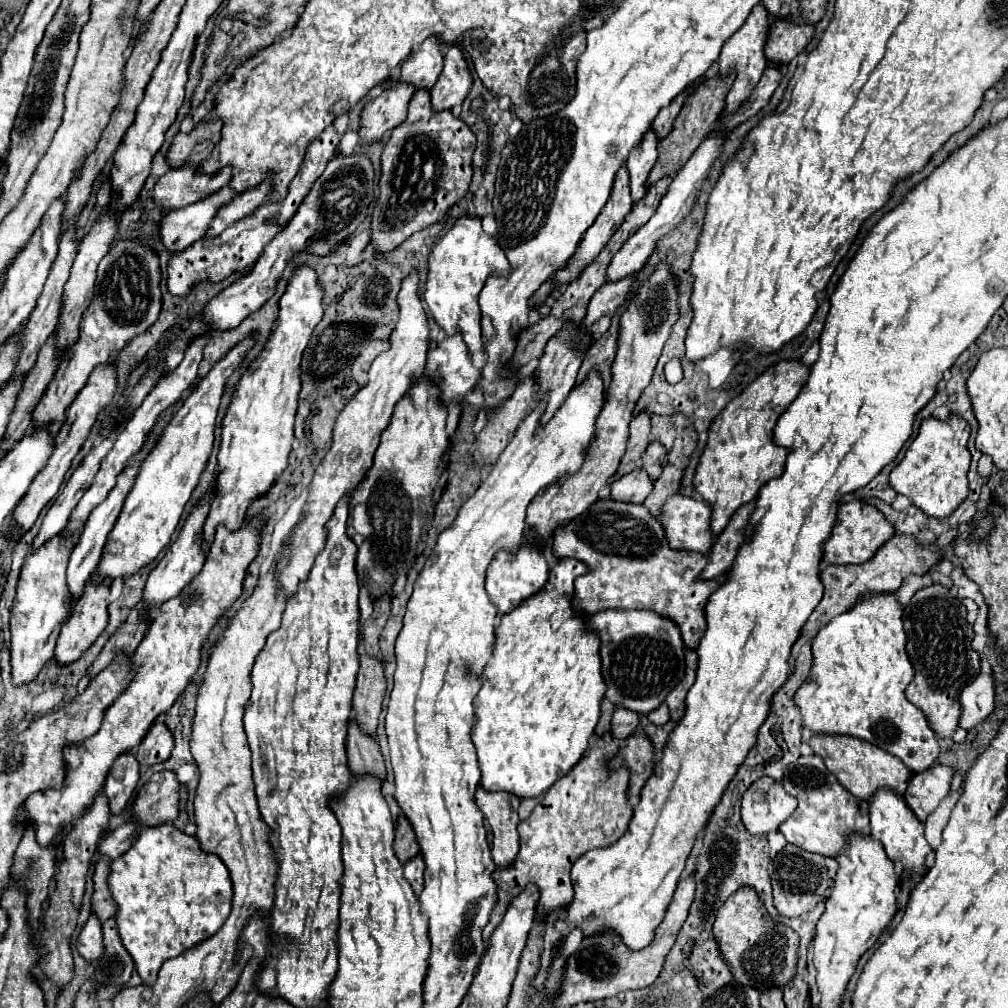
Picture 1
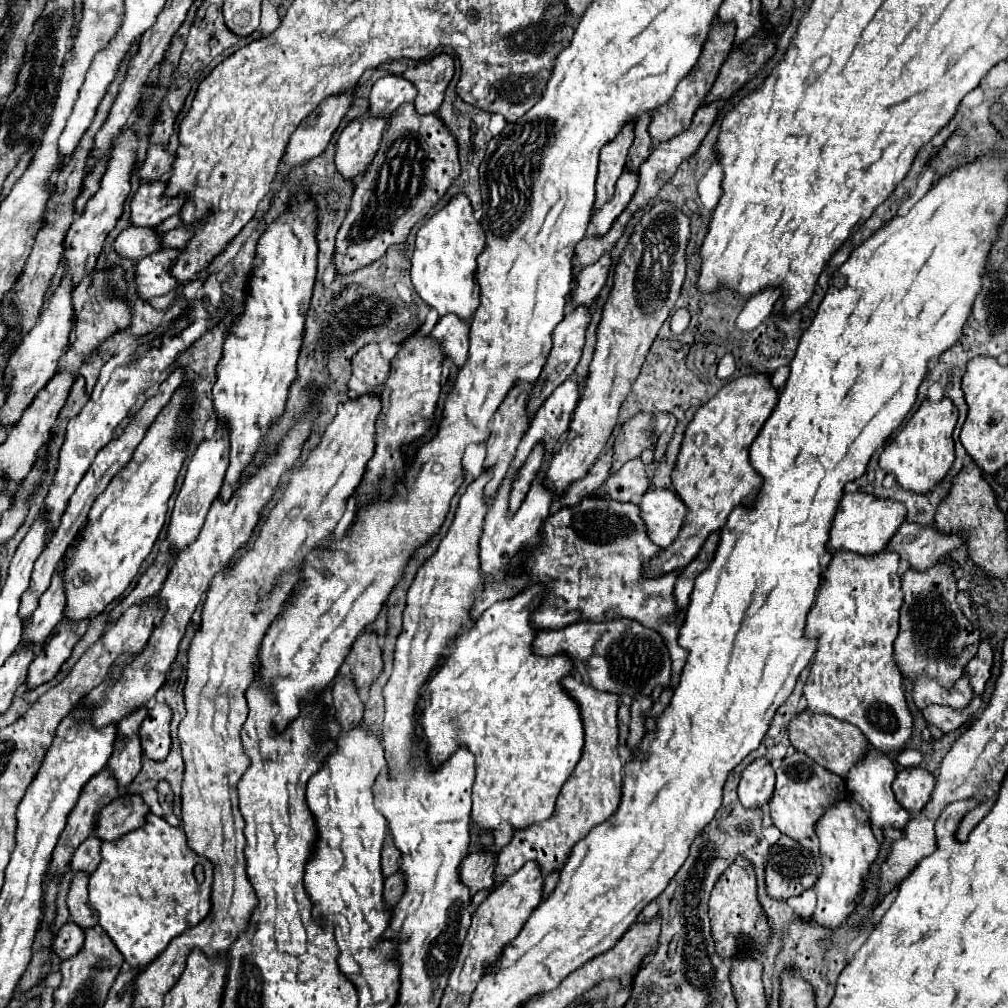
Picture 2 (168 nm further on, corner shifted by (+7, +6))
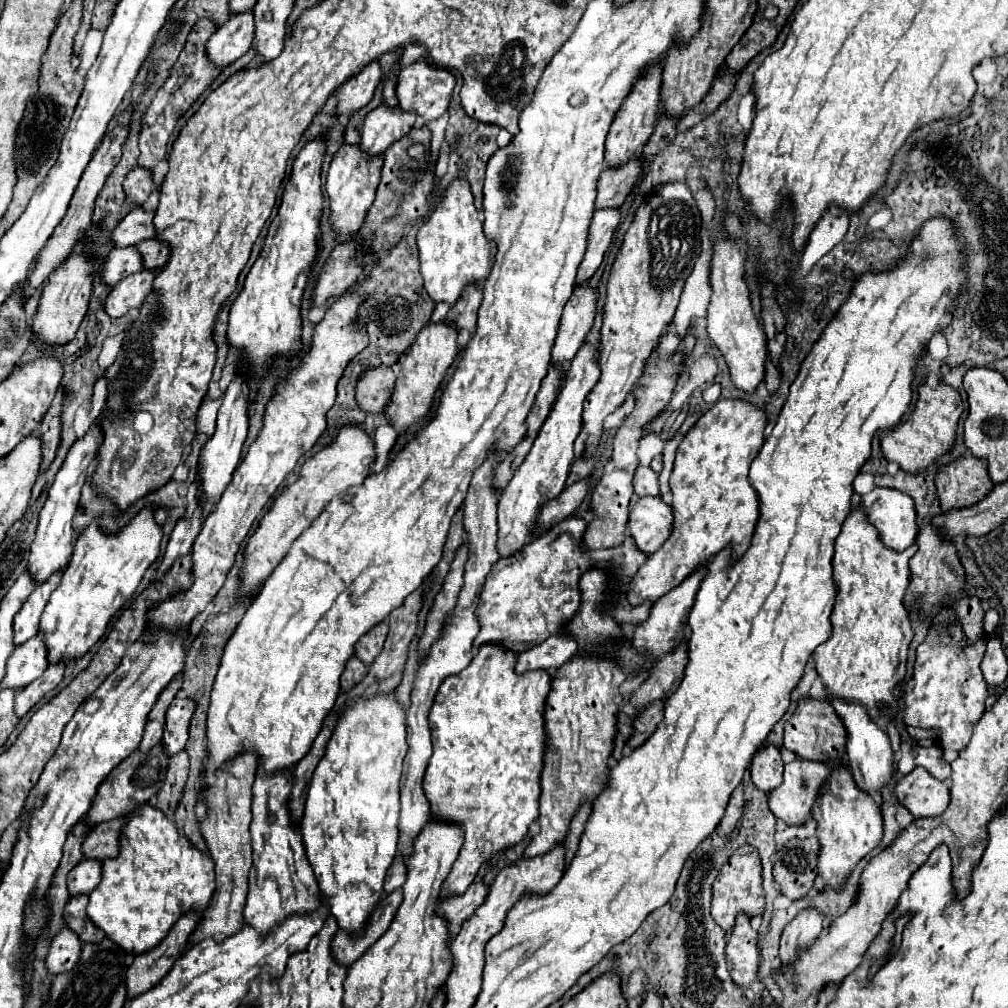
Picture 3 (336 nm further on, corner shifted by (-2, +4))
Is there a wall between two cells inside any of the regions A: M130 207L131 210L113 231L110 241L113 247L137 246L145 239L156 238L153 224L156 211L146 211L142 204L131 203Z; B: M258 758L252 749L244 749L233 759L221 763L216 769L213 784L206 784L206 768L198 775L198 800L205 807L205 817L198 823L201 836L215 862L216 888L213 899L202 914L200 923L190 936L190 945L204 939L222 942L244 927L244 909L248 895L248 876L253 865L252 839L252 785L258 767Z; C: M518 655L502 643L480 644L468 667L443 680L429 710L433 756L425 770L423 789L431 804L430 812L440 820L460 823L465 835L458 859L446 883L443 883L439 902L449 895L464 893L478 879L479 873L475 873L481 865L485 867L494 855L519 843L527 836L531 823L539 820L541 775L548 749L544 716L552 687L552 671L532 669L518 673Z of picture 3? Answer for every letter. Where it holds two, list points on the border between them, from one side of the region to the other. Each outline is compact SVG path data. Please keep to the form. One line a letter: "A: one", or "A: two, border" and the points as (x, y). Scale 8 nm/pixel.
A: one
B: one
C: one

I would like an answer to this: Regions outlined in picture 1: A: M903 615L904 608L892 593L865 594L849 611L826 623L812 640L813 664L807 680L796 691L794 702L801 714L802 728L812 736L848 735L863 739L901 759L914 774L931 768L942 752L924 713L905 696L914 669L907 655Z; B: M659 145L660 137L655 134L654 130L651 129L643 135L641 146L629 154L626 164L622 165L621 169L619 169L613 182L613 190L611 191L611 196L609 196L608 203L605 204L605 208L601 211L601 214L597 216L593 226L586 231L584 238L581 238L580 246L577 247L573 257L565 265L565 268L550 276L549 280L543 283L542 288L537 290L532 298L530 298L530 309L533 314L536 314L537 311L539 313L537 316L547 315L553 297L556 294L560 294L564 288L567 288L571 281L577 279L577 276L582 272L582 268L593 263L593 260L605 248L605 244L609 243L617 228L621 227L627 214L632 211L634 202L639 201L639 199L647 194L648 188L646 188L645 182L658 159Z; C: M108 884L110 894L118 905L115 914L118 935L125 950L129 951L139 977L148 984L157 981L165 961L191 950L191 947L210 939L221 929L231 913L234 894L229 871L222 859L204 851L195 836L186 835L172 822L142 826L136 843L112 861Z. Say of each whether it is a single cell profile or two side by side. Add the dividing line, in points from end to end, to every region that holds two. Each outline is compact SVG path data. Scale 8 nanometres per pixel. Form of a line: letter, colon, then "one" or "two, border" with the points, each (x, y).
A: one
B: two, border (626, 164), (630, 196), (634, 201)
C: one

